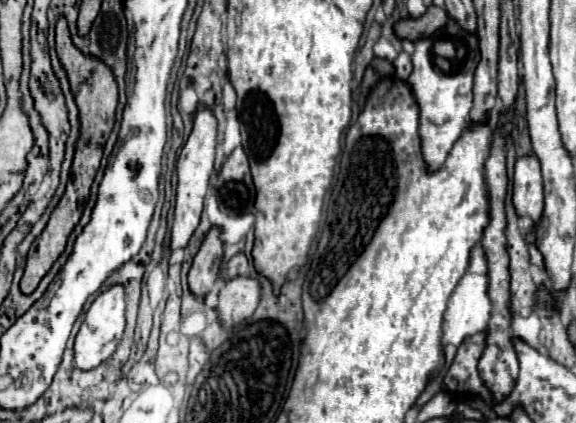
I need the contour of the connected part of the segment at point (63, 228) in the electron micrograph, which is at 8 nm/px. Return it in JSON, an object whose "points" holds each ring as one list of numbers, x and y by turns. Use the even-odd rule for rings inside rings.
{"points":[[52,214,52,220,46,224,44,232,34,240,32,248,28,250,28,256,26,256,26,270,24,270,24,276,20,280,20,290,24,294,32,294,38,286,38,282,44,278,44,274,52,268,52,264,58,260,58,256,64,252,64,246,66,246,66,240,70,236,70,232,74,230,76,224,58,224,54,222,54,214]]}

